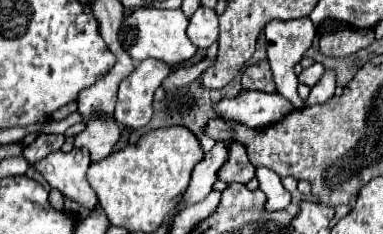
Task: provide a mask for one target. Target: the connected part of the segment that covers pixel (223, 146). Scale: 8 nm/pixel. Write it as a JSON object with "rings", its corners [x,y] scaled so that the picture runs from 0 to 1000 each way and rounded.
{"rings":[[[564,603],[564,620],[533,662],[533,679],[507,714],[501,731],[501,765],[496,765],[496,791],[486,808],[486,825],[475,833],[470,868],[465,868],[465,902],[470,910],[475,893],[507,876],[507,868],[522,868],[559,799],[559,782],[569,774],[564,739],[569,722],[580,714],[580,697],[595,679],[595,620],[606,603]]]}

